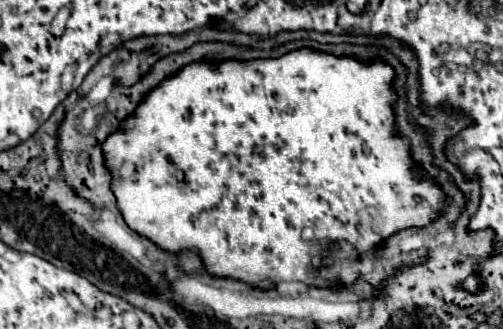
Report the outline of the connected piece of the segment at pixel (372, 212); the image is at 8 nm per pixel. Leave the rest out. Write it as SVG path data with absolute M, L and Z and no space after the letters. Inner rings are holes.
M298 48L280 58L222 60L222 62L198 60L184 66L180 74L172 74L168 82L160 82L160 86L156 86L156 90L152 90L152 94L148 94L148 98L144 98L140 106L136 106L136 114L132 114L132 118L124 118L124 126L118 126L118 130L108 136L108 142L104 142L104 166L112 170L112 192L116 196L116 204L122 212L124 222L134 232L148 238L152 244L166 252L180 254L186 248L198 250L204 268L208 270L210 276L240 280L260 290L270 290L284 278L322 278L322 274L314 266L314 258L318 258L324 252L326 248L324 238L328 234L346 234L348 242L344 244L342 260L334 262L332 270L336 270L346 284L354 284L360 278L360 274L364 274L364 270L356 270L356 264L360 264L356 260L364 256L372 260L374 254L382 250L384 240L398 234L400 230L412 228L408 224L402 224L402 220L422 226L432 224L450 202L450 196L446 196L438 184L430 182L428 172L414 160L410 152L410 142L396 130L394 104L398 100L398 94L392 86L394 78L396 78L394 68L380 58L364 62L354 56L334 56L328 52L318 52L314 48ZM258 146L264 146L264 152L256 152ZM304 224L312 228L314 234L311 229L302 231Z

